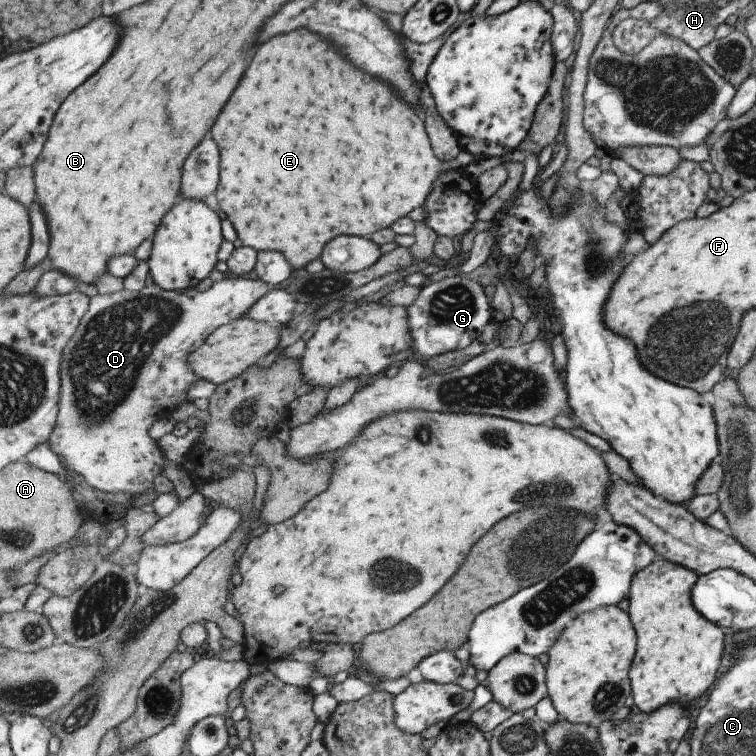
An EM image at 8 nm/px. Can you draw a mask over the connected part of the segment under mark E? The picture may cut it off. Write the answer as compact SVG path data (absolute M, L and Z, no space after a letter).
M291 32L285 36L277 36L277 40L269 40L269 44L263 44L255 54L249 66L249 72L245 72L245 76L241 78L237 92L233 92L229 104L223 108L211 132L221 148L221 184L217 194L214 194L215 207L222 214L225 212L229 216L245 246L255 248L257 251L277 250L289 258L295 270L307 268L313 260L319 260L323 256L325 246L337 236L343 236L343 234L373 236L375 232L393 226L401 218L409 216L415 208L423 207L441 174L451 170L464 170L468 164L479 161L476 158L477 155L461 150L453 161L441 162L431 148L431 142L427 136L428 129L425 130L425 120L419 118L419 114L413 112L401 98L397 98L391 92L391 88L385 86L381 80L367 76L367 84L365 84L365 72L349 64L349 60L339 56L325 38L313 32Z

